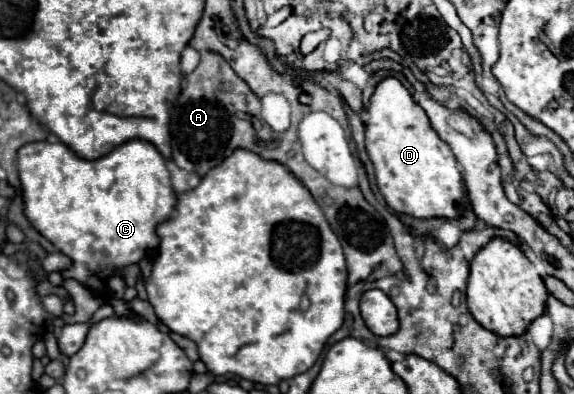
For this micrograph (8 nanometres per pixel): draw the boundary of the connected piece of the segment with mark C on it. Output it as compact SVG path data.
M129 140L123 146L117 146L111 154L99 160L83 160L75 156L65 144L25 144L17 154L19 180L23 188L23 206L25 216L31 226L45 236L61 254L69 256L71 266L61 270L63 280L73 278L89 290L105 298L109 294L107 280L131 264L139 264L147 250L159 246L157 226L165 222L175 208L175 190L171 186L171 174L165 166L165 158L157 148L143 140Z

